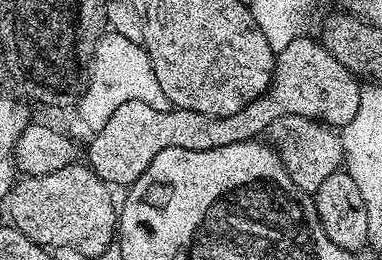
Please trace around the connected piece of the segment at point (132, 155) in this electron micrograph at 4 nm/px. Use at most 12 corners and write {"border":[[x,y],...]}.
{"border":[[317,39],[276,54],[268,91],[230,116],[118,104],[87,165],[127,188],[166,148],[259,139],[280,116],[343,128],[359,81]]}

